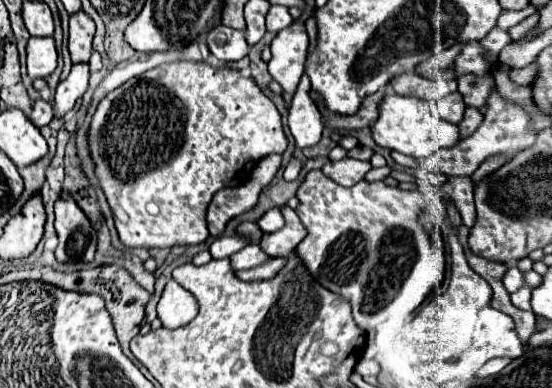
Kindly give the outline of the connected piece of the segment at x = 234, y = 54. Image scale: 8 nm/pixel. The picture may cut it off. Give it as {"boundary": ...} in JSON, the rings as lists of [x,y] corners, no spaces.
{"boundary":[[[226,25],[212,27],[206,33],[206,43],[210,53],[220,61],[238,61],[248,53],[248,43],[244,35]]]}

